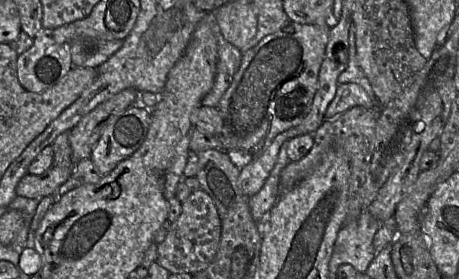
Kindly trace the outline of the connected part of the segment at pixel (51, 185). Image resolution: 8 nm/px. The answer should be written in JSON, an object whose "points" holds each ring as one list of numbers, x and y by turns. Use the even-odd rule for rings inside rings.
{"points":[[71,162,65,166,52,166,39,175,28,173,16,187,17,196,40,200,45,196,58,195,59,187,72,176,74,169,75,163]]}

